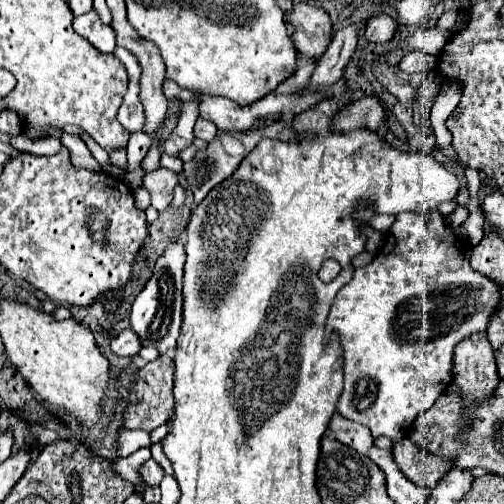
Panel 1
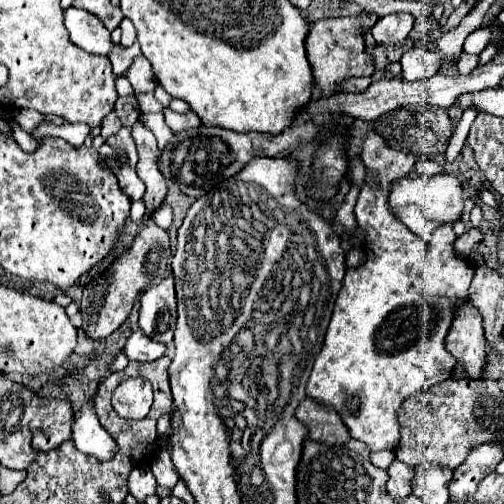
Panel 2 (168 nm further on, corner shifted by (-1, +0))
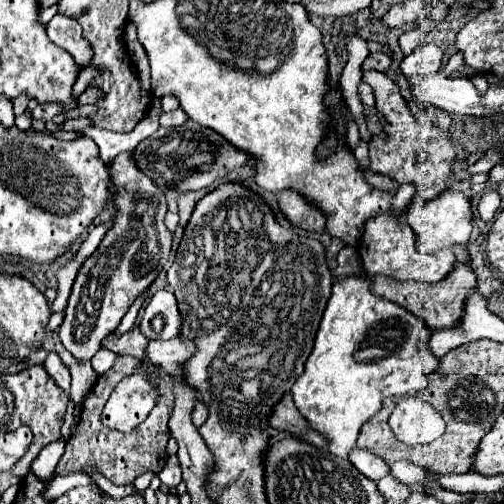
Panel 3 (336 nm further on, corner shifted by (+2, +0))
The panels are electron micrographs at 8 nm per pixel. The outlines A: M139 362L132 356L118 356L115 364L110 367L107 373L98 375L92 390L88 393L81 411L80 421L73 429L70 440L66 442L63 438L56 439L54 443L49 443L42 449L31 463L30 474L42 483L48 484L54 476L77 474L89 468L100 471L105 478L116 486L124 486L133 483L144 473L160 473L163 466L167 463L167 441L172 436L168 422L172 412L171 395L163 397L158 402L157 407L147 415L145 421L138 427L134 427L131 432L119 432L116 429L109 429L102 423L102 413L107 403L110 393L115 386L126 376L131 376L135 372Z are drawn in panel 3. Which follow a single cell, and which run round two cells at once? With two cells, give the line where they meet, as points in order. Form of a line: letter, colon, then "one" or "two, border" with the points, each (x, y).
A: two, border (66, 442), (64, 451), (53, 468), (54, 475)

